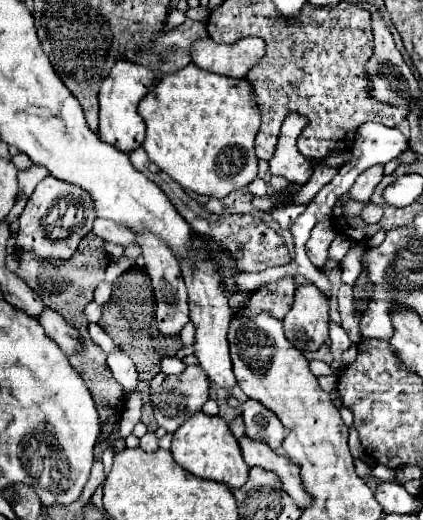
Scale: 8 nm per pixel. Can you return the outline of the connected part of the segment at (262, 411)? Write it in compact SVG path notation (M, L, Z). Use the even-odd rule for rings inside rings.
M248 400L240 406L240 412L244 416L244 424L246 424L246 434L250 438L256 438L260 442L266 442L270 448L280 448L282 440L286 436L282 422L278 422L278 416L270 410L266 410L266 406Z

